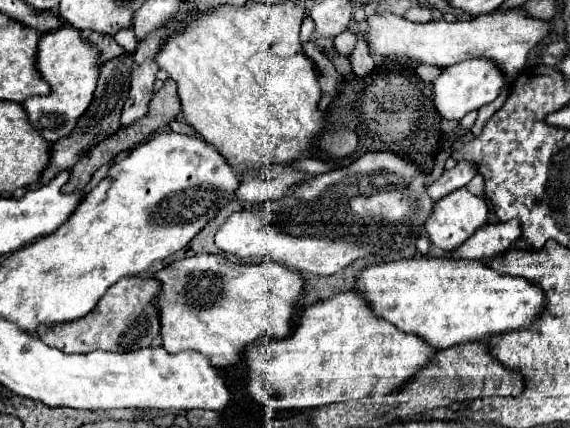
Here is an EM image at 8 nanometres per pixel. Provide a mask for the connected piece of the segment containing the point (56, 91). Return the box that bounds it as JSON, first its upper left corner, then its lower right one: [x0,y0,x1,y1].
[22,26,100,142]

